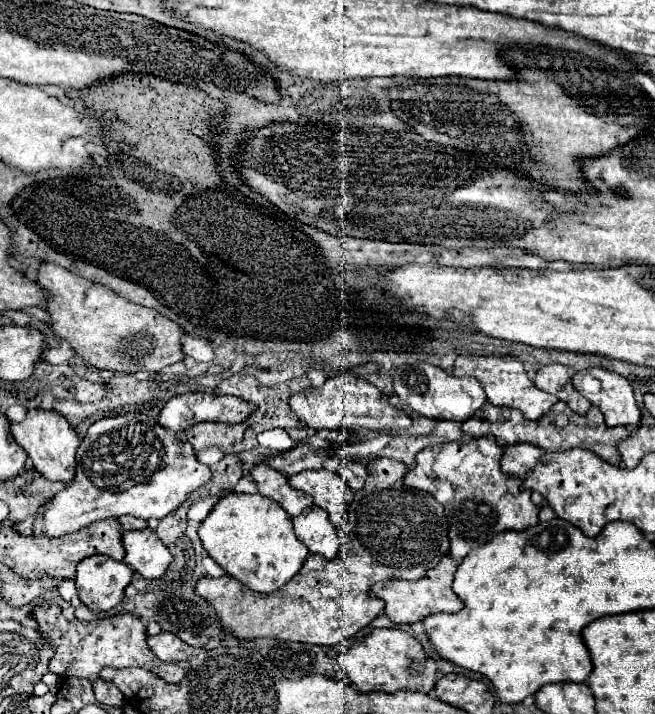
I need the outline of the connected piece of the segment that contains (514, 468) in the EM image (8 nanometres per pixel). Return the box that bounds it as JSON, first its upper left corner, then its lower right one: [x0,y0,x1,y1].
[500,443,544,479]

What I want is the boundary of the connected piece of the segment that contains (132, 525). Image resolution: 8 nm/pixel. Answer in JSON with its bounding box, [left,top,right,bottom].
[116,517,146,531]

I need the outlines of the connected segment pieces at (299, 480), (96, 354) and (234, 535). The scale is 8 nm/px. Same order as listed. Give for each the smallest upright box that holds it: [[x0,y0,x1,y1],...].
[[290,469,354,527],[36,263,184,373],[198,493,308,593]]

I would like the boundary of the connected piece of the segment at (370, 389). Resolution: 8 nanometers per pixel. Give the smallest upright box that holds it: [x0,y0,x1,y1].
[290,373,412,434]

